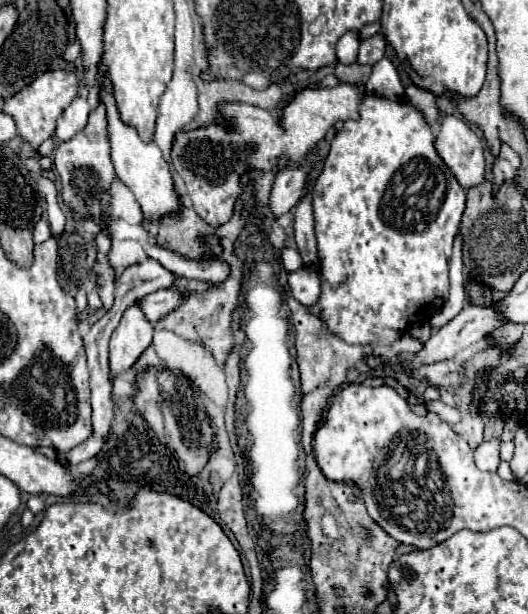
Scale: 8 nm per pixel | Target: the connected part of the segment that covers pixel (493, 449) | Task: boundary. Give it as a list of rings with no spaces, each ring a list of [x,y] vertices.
[[[500,439],[484,441],[474,449],[474,459],[480,471],[496,471],[500,465]]]

